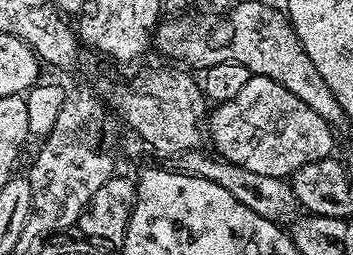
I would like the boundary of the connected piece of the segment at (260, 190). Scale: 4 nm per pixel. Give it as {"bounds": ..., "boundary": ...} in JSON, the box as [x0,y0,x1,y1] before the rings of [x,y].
{"bounds":[175,149,299,226],"boundary":[[[201,149],[180,154],[176,158],[175,165],[180,172],[191,175],[195,179],[208,179],[211,183],[219,183],[219,187],[235,195],[235,199],[239,199],[243,207],[251,207],[255,215],[263,215],[263,219],[273,221],[277,225],[288,226],[298,216],[299,206],[295,199],[295,191],[292,184],[284,177],[255,175],[255,171],[247,171],[247,167],[239,167],[235,163],[224,161],[222,157],[216,155],[208,157]]]}

